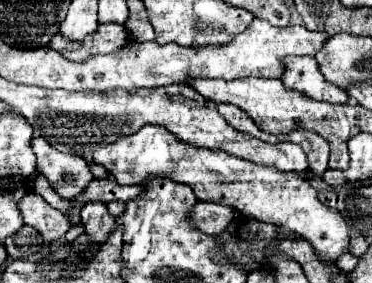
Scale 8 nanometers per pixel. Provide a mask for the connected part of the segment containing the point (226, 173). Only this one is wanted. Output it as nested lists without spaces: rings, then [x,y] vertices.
[[[146,125],[134,135],[104,145],[94,151],[92,163],[106,167],[120,185],[140,185],[156,177],[186,183],[192,187],[198,201],[230,205],[246,217],[294,231],[314,247],[318,259],[326,265],[334,265],[350,247],[350,229],[340,211],[320,203],[316,189],[298,173],[284,173],[270,165],[250,163],[248,159],[230,153],[194,147],[158,125]]]

